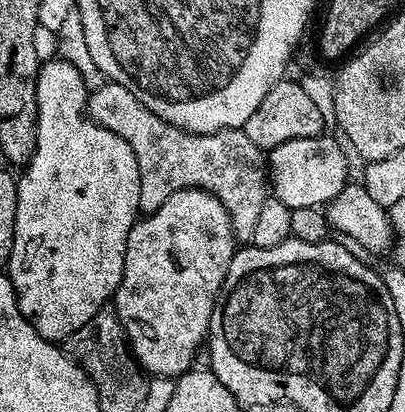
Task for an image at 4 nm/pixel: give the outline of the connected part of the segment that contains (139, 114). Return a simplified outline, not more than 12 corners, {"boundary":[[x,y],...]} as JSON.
{"boundary":[[124,84],[86,113],[140,168],[139,211],[197,188],[250,242],[268,162],[245,129],[190,134]]}

